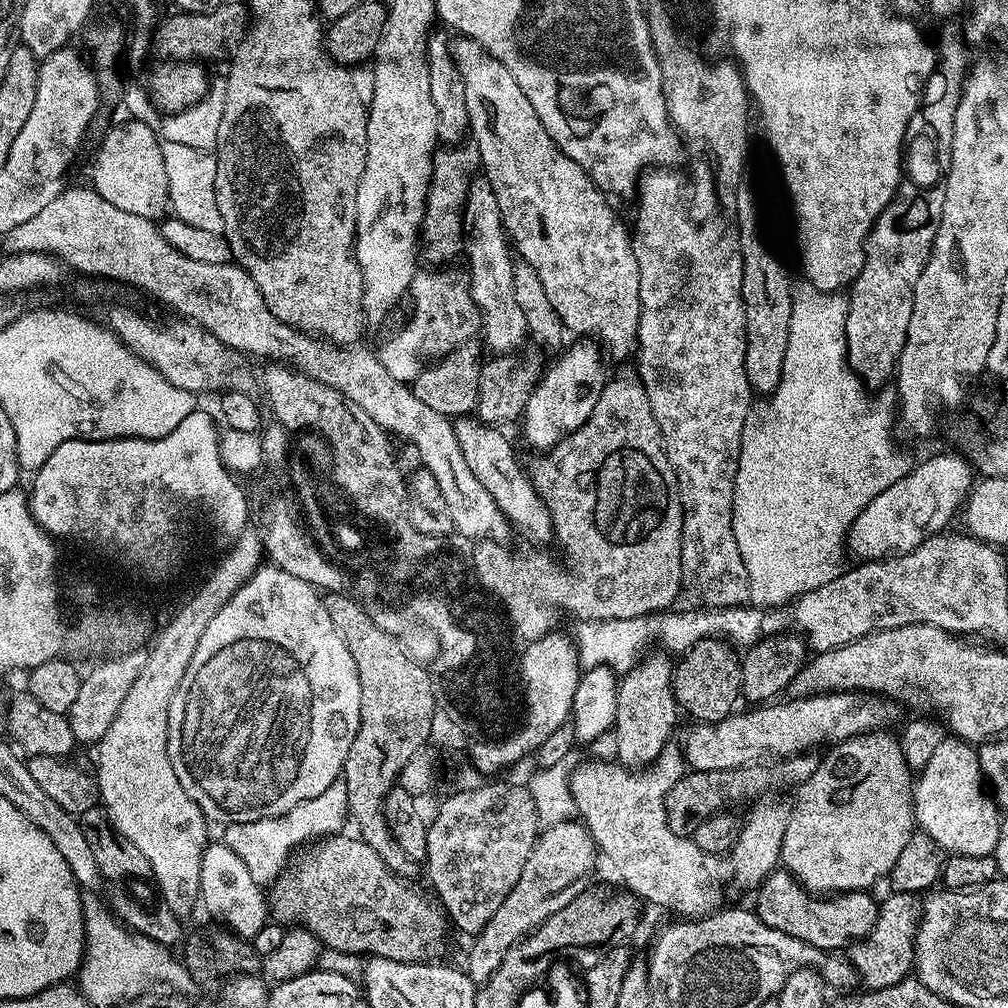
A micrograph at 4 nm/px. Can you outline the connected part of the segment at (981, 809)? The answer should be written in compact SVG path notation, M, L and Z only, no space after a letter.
M953 736L944 737L942 742L938 744L937 749L934 750L934 755L927 762L926 767L921 769L913 789L913 804L915 806L916 821L919 829L932 837L932 839L934 839L936 843L940 845L941 848L947 853L970 857L993 855L996 851L998 834L1000 833L1000 821L1002 819L1002 814L999 805L996 804L996 802L993 800L993 797L989 793L986 793L987 795L984 794L982 786L984 787L984 779L983 772L981 770L979 751L973 745L968 744L965 740L958 739Z

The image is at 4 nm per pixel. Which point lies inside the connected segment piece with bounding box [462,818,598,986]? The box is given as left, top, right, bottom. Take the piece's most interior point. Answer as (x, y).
(564, 854)

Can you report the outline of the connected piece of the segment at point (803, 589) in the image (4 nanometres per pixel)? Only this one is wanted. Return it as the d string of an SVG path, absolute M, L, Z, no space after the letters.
M804 286L792 297L792 317L788 331L786 358L782 366L782 375L775 390L767 397L768 405L760 413L749 415L744 423L744 433L740 439L740 457L736 467L734 482L734 502L732 503L732 525L734 526L734 542L738 542L738 554L742 554L742 562L746 562L748 575L748 598L755 607L765 610L776 610L788 606L796 597L814 590L818 586L826 586L826 582L834 582L842 571L844 556L846 557L846 541L852 528L854 518L862 514L862 510L886 486L894 486L907 472L911 472L914 464L908 461L908 456L896 445L896 436L892 433L894 417L898 412L898 401L895 391L880 390L871 400L869 389L863 380L852 371L848 364L848 347L846 346L846 318L848 317L848 302L840 292L822 292L818 288Z

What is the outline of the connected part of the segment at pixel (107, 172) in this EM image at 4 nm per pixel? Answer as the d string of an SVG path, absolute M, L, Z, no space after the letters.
M131 118L125 121L125 124L120 124L105 134L104 141L92 160L91 187L102 194L106 202L118 206L118 210L138 214L138 218L159 221L170 208L161 137L152 124Z

